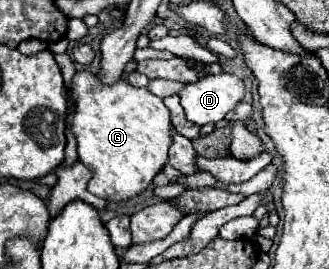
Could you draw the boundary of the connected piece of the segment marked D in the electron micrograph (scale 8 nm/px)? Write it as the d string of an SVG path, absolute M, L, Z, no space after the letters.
M218 74L218 76L204 76L200 78L198 82L194 84L188 84L184 86L180 92L180 104L186 112L186 118L192 122L192 124L198 124L198 126L206 126L206 124L216 124L220 120L224 120L224 116L244 98L244 82L238 80L236 76L232 74Z

